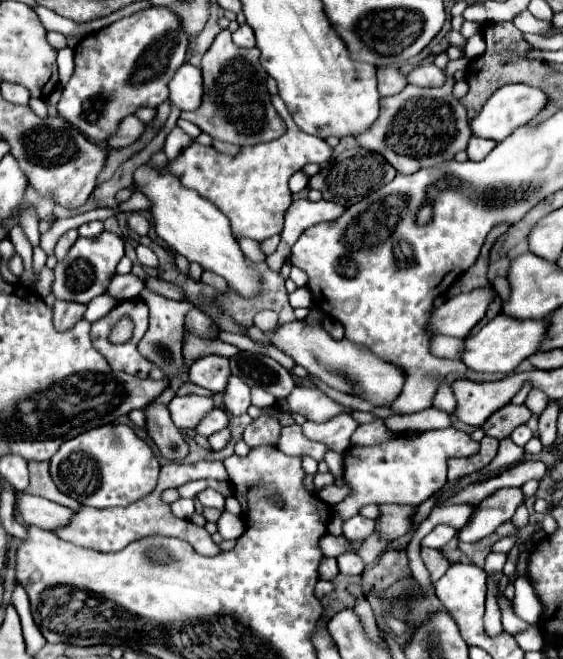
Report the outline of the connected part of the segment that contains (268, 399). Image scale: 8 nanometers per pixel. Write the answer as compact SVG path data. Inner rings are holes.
M254 387L252 389L252 405L256 405L256 407L272 407L272 405L276 405L276 397L270 395L268 391L262 391L260 387Z

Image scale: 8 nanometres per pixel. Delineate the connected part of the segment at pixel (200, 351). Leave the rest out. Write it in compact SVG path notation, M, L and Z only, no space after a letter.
M186 335L184 339L184 361L186 363L194 363L198 357L202 355L222 355L222 357L232 357L236 353L240 353L238 347L234 345L228 345L224 341L218 341L218 339L202 339L202 337L196 337L196 335Z

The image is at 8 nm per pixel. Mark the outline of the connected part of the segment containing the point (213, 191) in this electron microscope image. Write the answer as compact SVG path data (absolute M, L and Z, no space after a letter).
M278 95L272 97L272 103L288 127L286 133L276 141L244 147L236 157L222 155L214 147L190 143L176 159L168 163L168 173L178 177L186 189L194 189L204 199L212 201L230 219L236 237L250 237L254 241L264 241L266 237L282 231L284 215L292 205L288 179L302 169L304 163L324 163L332 155L332 149L328 149L324 139L304 133L292 121L284 101Z

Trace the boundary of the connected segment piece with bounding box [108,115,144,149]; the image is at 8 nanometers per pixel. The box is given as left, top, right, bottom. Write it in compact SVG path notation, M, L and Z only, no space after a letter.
M130 115L130 117L126 117L126 119L120 123L118 133L110 137L108 145L110 145L112 149L128 147L128 145L132 145L134 141L138 141L142 133L144 133L144 123L142 123L138 117Z

